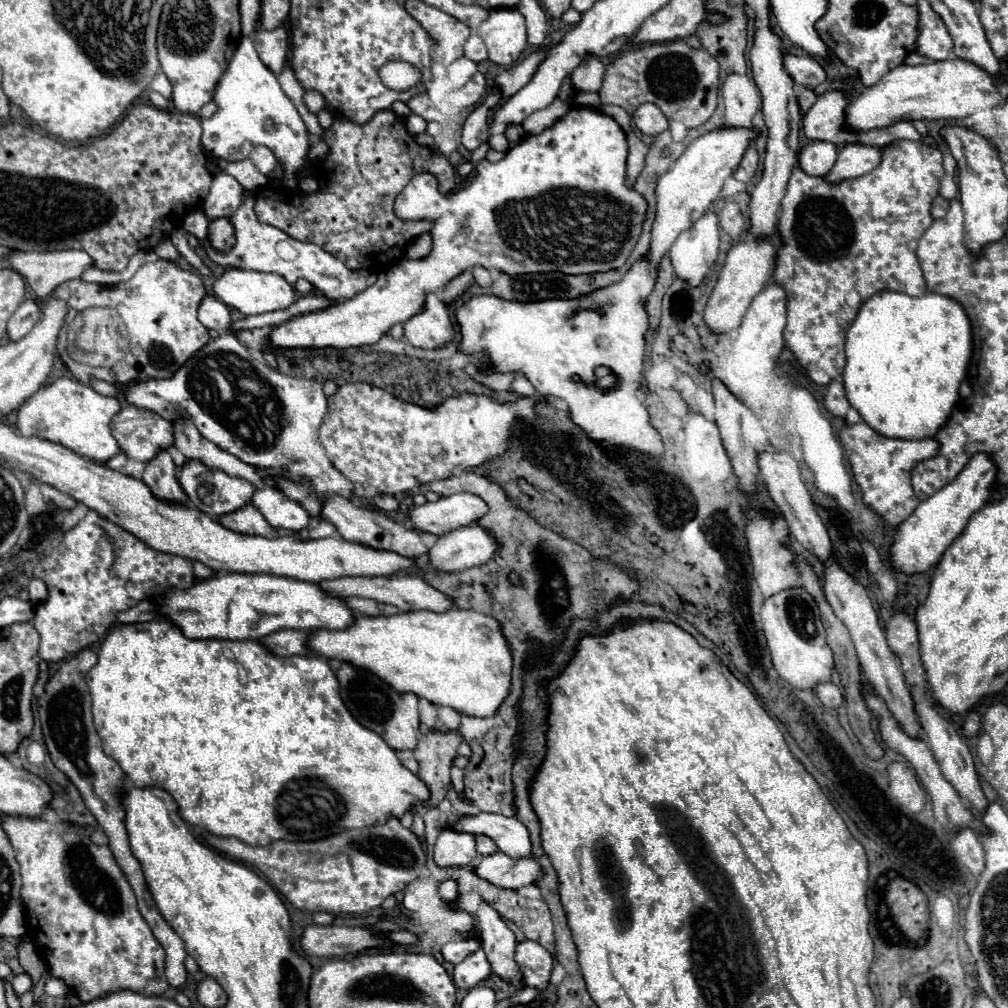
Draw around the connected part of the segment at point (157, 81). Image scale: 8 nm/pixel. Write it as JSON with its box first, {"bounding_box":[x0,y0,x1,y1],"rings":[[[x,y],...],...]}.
{"bounding_box":[150,71,172,99],"rings":[[[160,71],[160,73],[156,73],[154,75],[154,79],[152,79],[152,83],[150,83],[150,87],[154,89],[154,91],[158,91],[158,93],[162,93],[166,99],[170,99],[172,97],[172,85],[168,83],[168,79],[166,79],[166,75]]]}

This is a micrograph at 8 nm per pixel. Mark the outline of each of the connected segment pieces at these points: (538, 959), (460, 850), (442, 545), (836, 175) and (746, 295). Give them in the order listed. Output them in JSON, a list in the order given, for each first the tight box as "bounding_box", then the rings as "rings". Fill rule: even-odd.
[{"bounding_box":[514,941,554,991],"rings":[[[522,941],[516,947],[514,959],[522,971],[522,981],[526,987],[534,987],[538,991],[548,987],[554,965],[554,957],[548,949],[544,949],[536,941]]]},{"bounding_box":[434,829,476,867],"rings":[[[442,829],[434,847],[434,861],[440,867],[468,867],[476,859],[476,837],[472,833]]]},{"bounding_box":[430,523,500,573],"rings":[[[474,523],[438,537],[436,545],[430,549],[430,563],[446,573],[464,571],[488,563],[498,551],[500,543],[496,537]]]},{"bounding_box":[826,143,882,183],"rings":[[[848,143],[838,151],[836,165],[832,171],[826,175],[830,183],[838,183],[844,179],[854,179],[860,175],[870,173],[876,169],[882,161],[882,149],[880,147],[870,147],[864,143]]]},{"bounding_box":[704,239,776,333],"rings":[[[744,239],[728,251],[726,263],[718,275],[716,287],[712,289],[704,309],[704,323],[712,333],[732,333],[734,329],[738,329],[752,299],[762,291],[766,283],[772,281],[774,261],[776,247],[772,245],[772,239],[768,239],[768,243],[752,243],[752,239]]]}]

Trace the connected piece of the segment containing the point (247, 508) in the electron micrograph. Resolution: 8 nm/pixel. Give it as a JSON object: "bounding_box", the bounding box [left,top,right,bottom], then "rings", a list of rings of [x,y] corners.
{"bounding_box":[220,505,274,537],"rings":[[[244,505],[244,507],[240,507],[240,511],[222,515],[220,523],[238,533],[274,537],[274,529],[270,529],[268,521],[262,517],[262,513],[254,505]]]}

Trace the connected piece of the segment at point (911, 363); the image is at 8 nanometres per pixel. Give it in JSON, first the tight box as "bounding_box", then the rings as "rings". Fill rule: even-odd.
{"bounding_box":[842,291,972,439],"rings":[[[880,291],[862,303],[854,323],[846,333],[846,369],[842,375],[846,397],[860,417],[880,435],[890,439],[924,439],[938,433],[961,398],[960,383],[966,377],[972,346],[970,319],[952,297],[926,293],[912,297],[906,293]]]}

